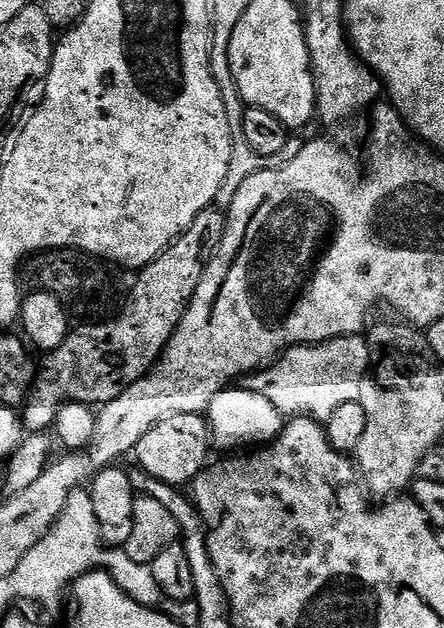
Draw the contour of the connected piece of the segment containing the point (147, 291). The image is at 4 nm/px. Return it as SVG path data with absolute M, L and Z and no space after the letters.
M213 206L204 208L195 218L193 225L178 240L171 242L171 246L164 248L147 267L136 273L137 281L129 292L129 301L126 302L125 309L118 314L117 320L109 320L106 324L81 324L78 328L77 325L70 327L62 344L53 352L44 353L40 357L33 388L29 392L29 399L23 405L23 427L26 433L48 433L57 420L59 410L65 404L102 406L113 402L132 383L139 382L152 371L168 340L185 319L185 311L199 278L203 275L204 266L223 236L224 224L224 211Z

